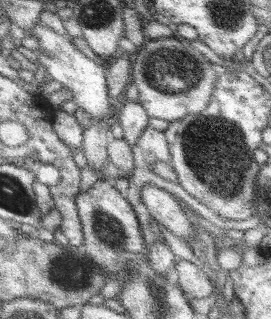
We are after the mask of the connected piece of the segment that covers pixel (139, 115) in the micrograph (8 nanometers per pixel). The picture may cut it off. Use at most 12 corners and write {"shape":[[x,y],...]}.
{"shape":[[124,100],[118,123],[134,147],[150,124],[141,102]]}

